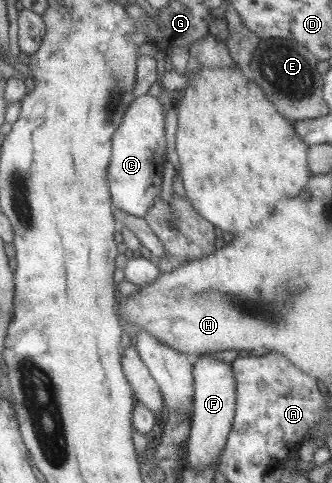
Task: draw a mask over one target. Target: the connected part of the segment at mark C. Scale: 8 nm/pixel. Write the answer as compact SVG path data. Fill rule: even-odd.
M145 93L127 106L121 124L111 136L111 158L107 166L107 186L113 208L143 217L159 196L165 162L165 110L157 97Z

